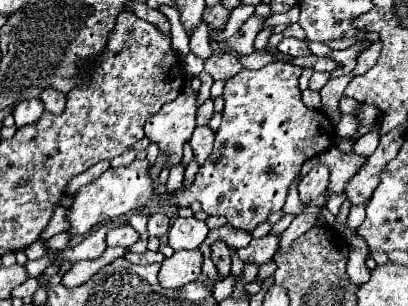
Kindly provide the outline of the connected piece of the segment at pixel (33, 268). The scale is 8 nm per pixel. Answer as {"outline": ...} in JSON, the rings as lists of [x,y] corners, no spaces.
{"outline":[[[43,256],[43,258],[39,258],[39,260],[27,262],[25,270],[27,270],[27,276],[31,276],[31,278],[39,278],[47,266],[49,266],[49,256]]]}

